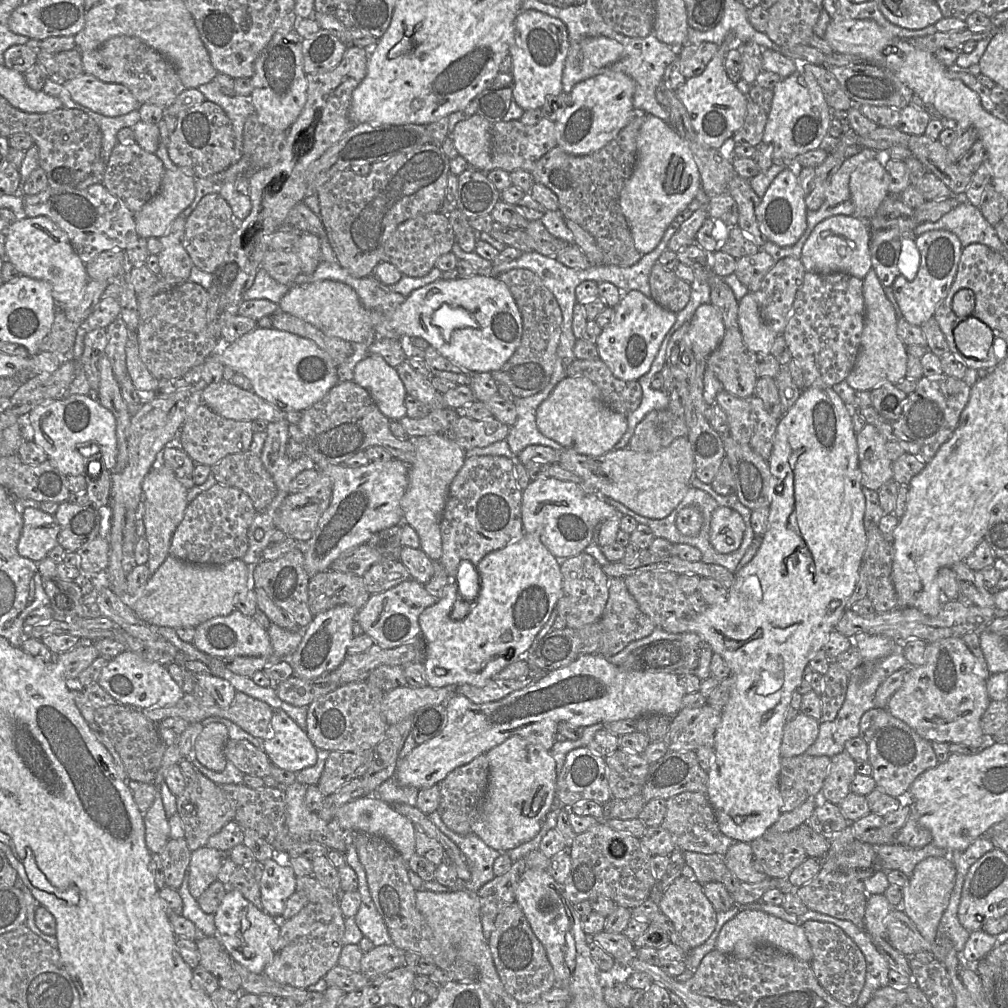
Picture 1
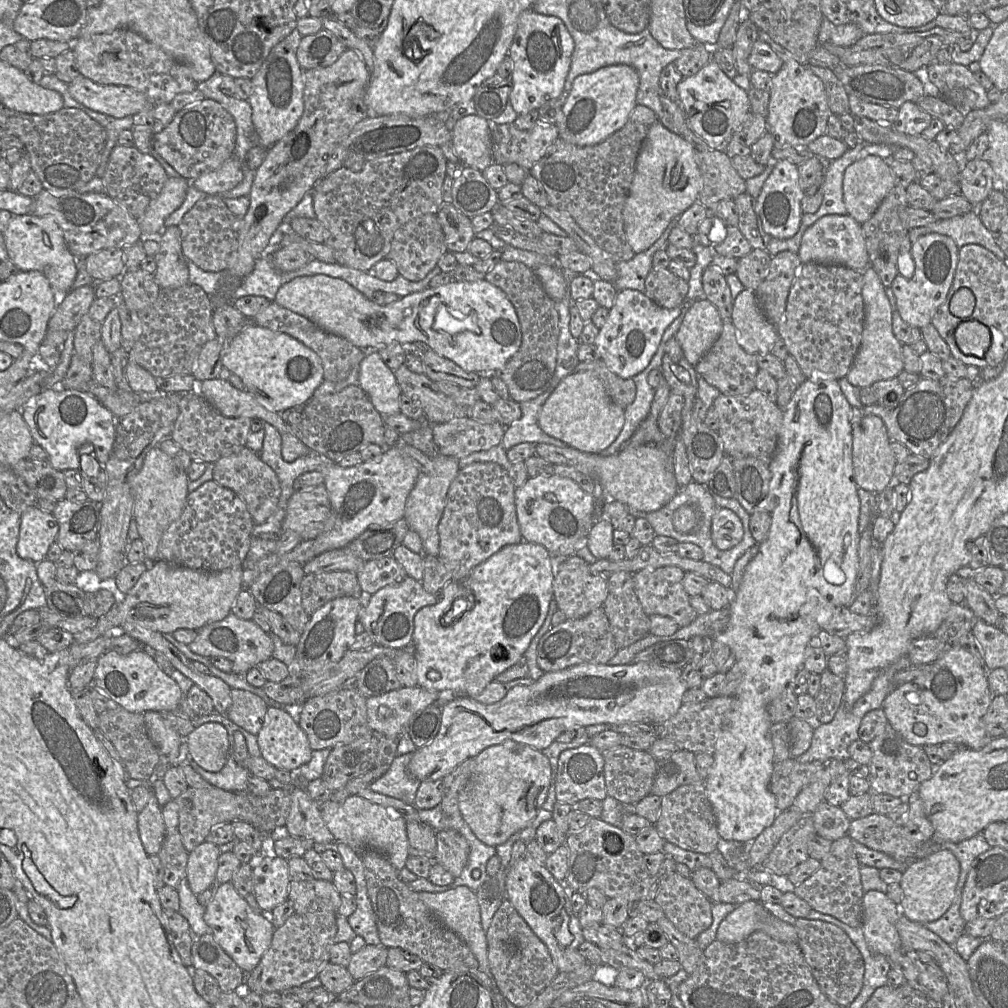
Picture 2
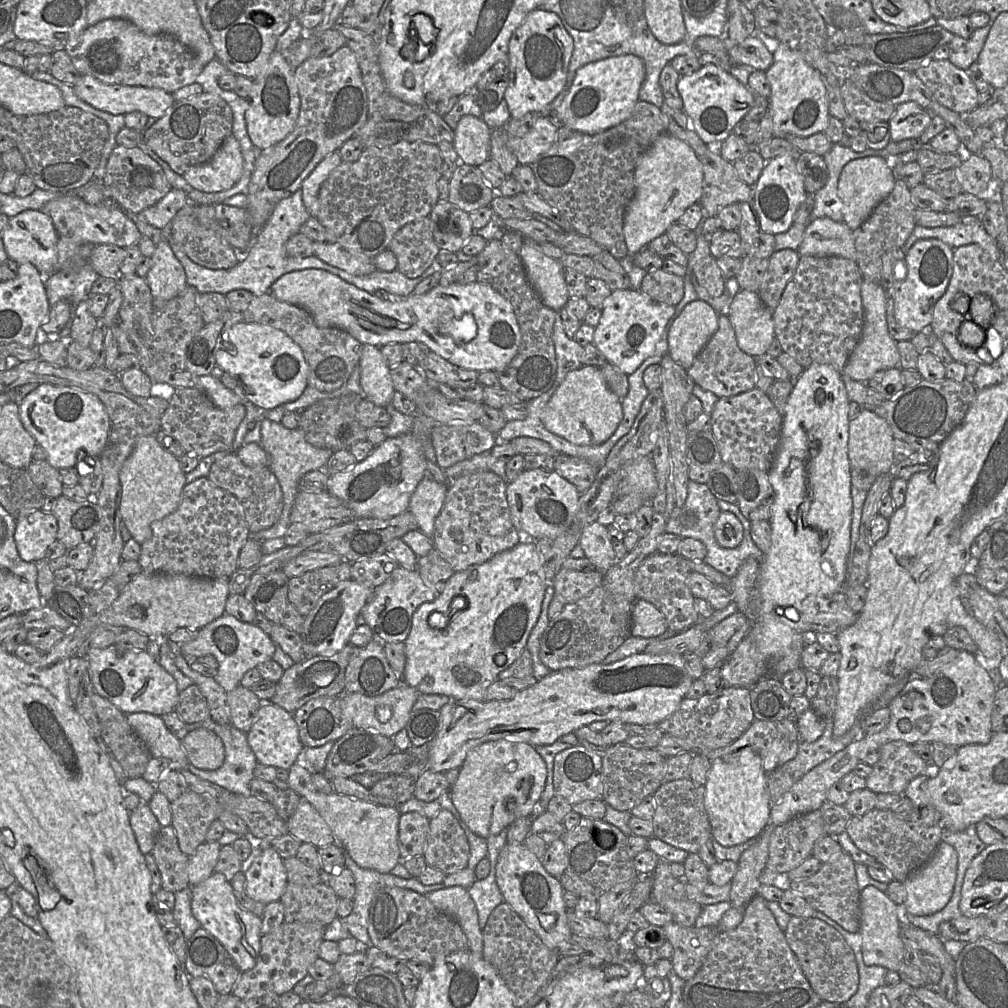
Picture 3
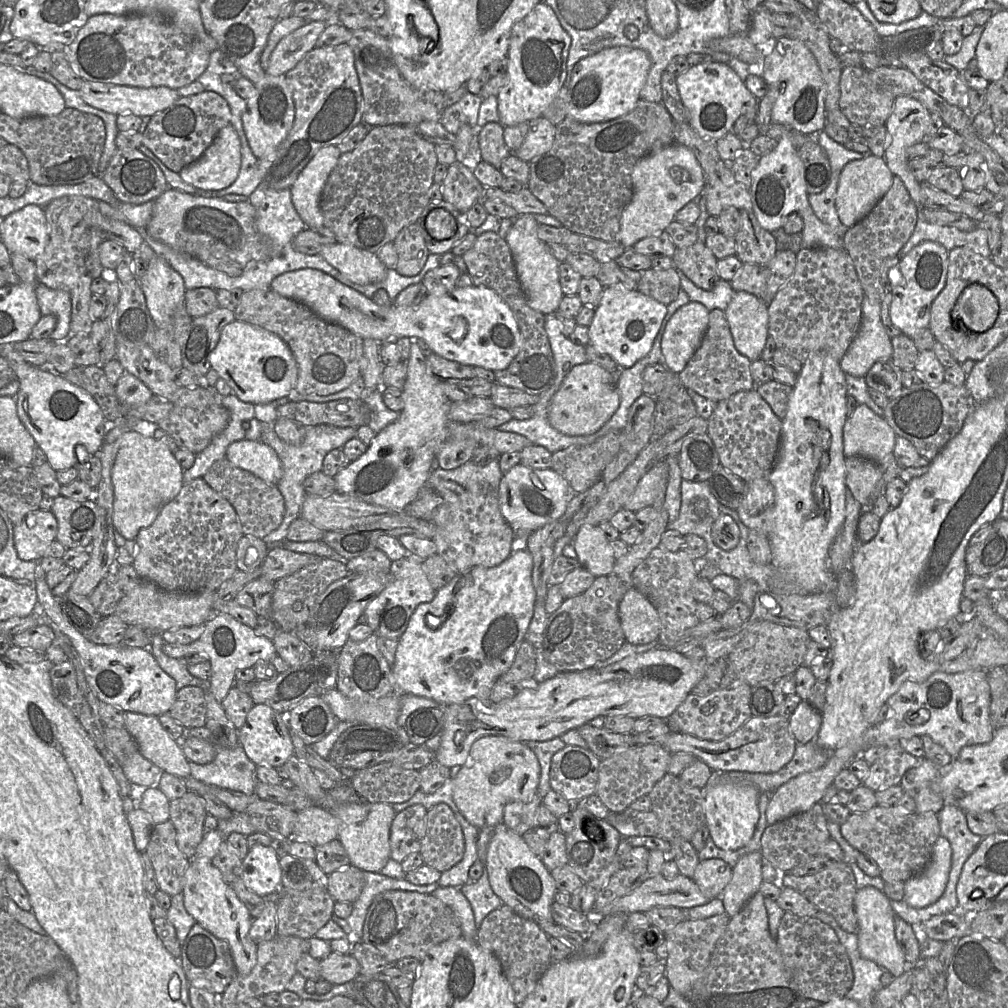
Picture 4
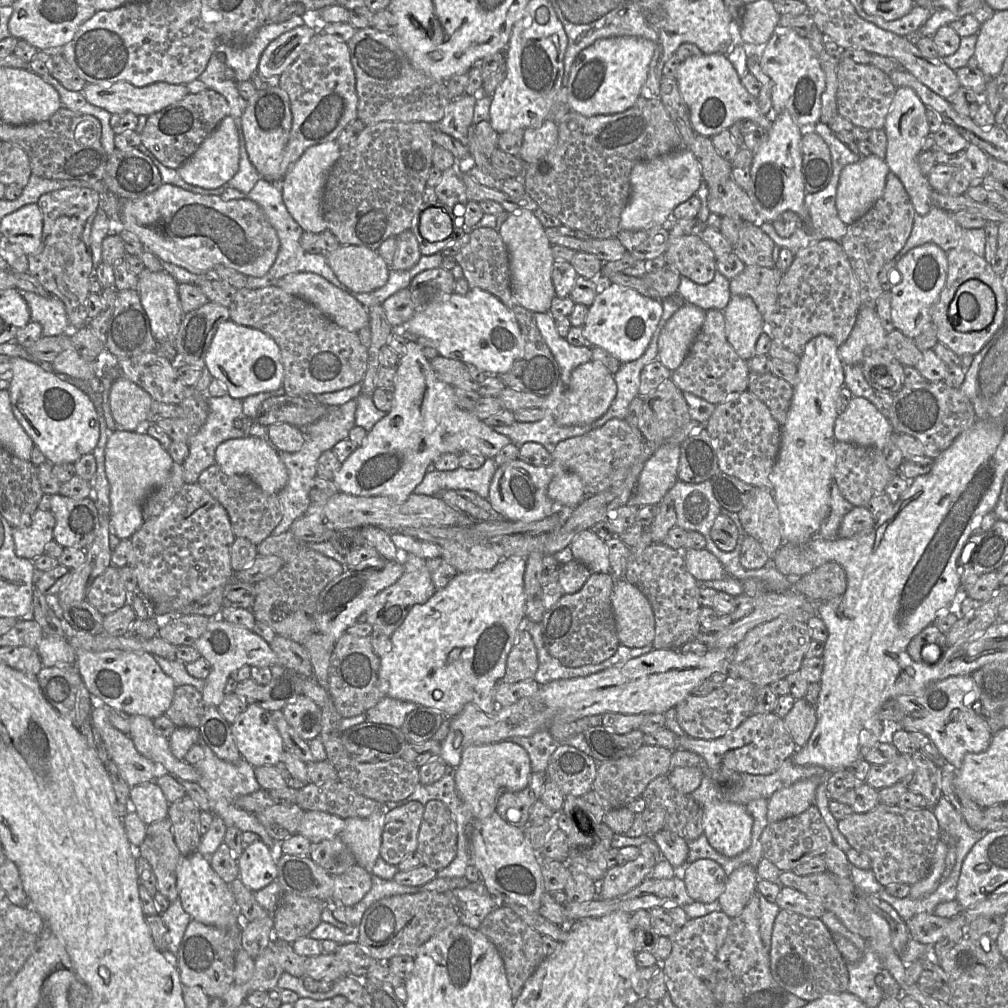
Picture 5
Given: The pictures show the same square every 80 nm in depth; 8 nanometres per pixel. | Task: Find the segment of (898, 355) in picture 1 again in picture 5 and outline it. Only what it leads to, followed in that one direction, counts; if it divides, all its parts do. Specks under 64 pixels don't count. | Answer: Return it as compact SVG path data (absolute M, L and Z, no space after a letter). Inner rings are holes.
M861 306L849 337L838 346L840 360L844 365L861 365L870 352L886 347L886 335L876 310Z

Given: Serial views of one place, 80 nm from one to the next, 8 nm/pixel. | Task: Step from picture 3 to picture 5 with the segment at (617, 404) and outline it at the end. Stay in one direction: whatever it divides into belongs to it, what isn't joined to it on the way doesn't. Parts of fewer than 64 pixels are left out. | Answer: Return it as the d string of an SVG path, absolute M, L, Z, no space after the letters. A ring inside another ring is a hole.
M600 361L581 364L572 371L569 388L556 411L556 423L560 426L591 424L607 412L616 394L613 374Z

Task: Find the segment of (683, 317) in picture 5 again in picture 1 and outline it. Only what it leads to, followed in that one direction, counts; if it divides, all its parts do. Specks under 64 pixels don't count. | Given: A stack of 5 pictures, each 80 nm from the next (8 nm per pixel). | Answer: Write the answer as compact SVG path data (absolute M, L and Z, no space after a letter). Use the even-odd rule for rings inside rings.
M711 303L700 305L689 321L687 332L695 359L707 359L721 343L725 331L716 307Z

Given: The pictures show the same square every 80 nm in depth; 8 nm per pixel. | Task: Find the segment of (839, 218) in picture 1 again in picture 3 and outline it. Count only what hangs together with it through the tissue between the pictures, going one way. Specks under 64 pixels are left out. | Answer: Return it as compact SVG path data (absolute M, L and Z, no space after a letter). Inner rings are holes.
M828 217L811 220L797 250L800 256L838 256L856 261L853 231L844 223Z

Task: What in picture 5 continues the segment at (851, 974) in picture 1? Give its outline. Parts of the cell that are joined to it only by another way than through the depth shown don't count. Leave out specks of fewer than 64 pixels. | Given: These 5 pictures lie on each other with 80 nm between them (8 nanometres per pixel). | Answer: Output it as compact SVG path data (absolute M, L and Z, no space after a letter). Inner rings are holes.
M780 909L774 923L769 954L774 979L786 992L798 998L810 1002L828 993L848 990L847 963L837 949L833 933L820 918Z

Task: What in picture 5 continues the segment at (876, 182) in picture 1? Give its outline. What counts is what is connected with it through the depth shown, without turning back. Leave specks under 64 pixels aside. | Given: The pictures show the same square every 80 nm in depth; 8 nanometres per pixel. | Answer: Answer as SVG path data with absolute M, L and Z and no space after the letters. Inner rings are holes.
M874 154L842 169L836 208L843 223L851 225L873 206L884 192L889 172L885 160Z

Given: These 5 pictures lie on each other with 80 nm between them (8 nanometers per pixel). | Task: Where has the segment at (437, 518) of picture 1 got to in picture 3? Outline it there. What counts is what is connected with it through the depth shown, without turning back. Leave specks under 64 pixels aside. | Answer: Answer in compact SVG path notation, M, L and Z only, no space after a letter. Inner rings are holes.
M423 478L409 501L408 511L416 519L418 530L431 539L434 522L442 508L447 490L447 484Z

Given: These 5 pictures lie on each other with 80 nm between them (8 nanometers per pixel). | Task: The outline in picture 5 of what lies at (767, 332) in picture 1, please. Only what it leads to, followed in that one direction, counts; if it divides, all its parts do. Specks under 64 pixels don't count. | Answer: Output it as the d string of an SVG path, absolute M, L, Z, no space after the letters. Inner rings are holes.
M732 295L728 305L723 310L727 340L739 357L748 361L755 356L755 344L765 330L763 316L754 301L748 296Z

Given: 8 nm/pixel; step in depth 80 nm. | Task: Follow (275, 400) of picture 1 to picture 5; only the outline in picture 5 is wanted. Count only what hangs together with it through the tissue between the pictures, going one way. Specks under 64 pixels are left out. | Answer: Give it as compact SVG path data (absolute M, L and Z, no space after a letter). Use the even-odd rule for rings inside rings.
M227 320L218 325L205 357L213 378L227 387L228 394L244 399L261 392L274 392L283 386L281 351L275 340L264 332Z

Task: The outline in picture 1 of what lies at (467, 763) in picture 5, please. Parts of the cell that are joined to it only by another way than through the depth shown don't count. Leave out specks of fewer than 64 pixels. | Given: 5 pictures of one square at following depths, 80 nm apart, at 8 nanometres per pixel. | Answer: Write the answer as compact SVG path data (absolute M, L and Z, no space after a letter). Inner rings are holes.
M511 736L485 753L488 760L488 784L485 795L471 817L471 832L486 845L505 853L533 839L556 801L556 762L543 746L521 736Z

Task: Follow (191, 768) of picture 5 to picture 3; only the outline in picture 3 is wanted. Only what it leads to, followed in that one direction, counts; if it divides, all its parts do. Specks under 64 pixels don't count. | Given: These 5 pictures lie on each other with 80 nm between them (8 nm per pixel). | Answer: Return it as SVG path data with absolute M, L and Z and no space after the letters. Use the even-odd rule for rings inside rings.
M147 712L126 715L127 722L146 744L153 758L167 758L175 764L175 770L183 770L189 762L181 741L166 727L161 716Z

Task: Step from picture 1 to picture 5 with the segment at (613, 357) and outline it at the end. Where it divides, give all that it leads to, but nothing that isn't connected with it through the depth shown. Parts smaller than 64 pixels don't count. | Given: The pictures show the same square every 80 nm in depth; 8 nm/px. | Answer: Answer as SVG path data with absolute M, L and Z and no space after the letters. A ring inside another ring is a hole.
M615 283L601 285L583 325L583 335L592 347L601 347L621 363L631 362L643 355L663 313L662 301L645 297L637 291Z

